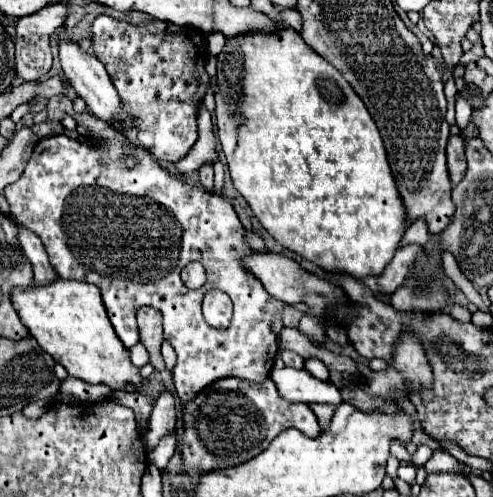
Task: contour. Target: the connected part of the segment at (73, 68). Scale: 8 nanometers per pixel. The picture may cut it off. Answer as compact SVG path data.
M60 39L58 55L60 55L60 63L64 69L64 75L68 77L70 87L86 101L86 105L90 107L90 111L96 117L104 119L106 123L114 123L114 115L116 115L116 111L120 111L120 99L118 99L118 93L116 93L104 65L94 55L82 51L78 43L68 41L68 39Z

